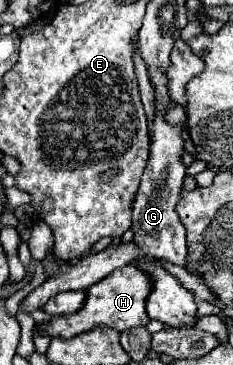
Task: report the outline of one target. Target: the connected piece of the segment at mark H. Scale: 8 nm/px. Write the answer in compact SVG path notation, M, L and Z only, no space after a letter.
M133 263L115 269L109 277L105 277L105 281L97 281L97 285L91 285L85 293L87 297L83 301L83 307L77 313L55 315L51 317L49 323L39 323L35 331L49 337L71 339L95 327L111 327L117 331L125 331L141 325L145 327L149 323L149 317L145 313L145 297L149 295L149 277L145 277L145 273L141 273Z

